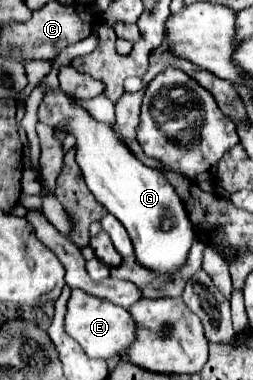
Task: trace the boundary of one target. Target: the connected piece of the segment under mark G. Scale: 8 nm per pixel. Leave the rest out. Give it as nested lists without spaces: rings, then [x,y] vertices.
[[[60,86],[44,90],[44,98],[38,108],[38,120],[52,128],[62,128],[66,134],[74,136],[76,164],[82,170],[88,190],[112,216],[122,222],[130,234],[138,262],[162,274],[178,270],[182,262],[186,262],[194,240],[194,230],[186,210],[182,208],[182,200],[166,176],[144,166],[120,140],[120,134],[112,124],[96,120],[78,104],[74,96],[62,92]]]

